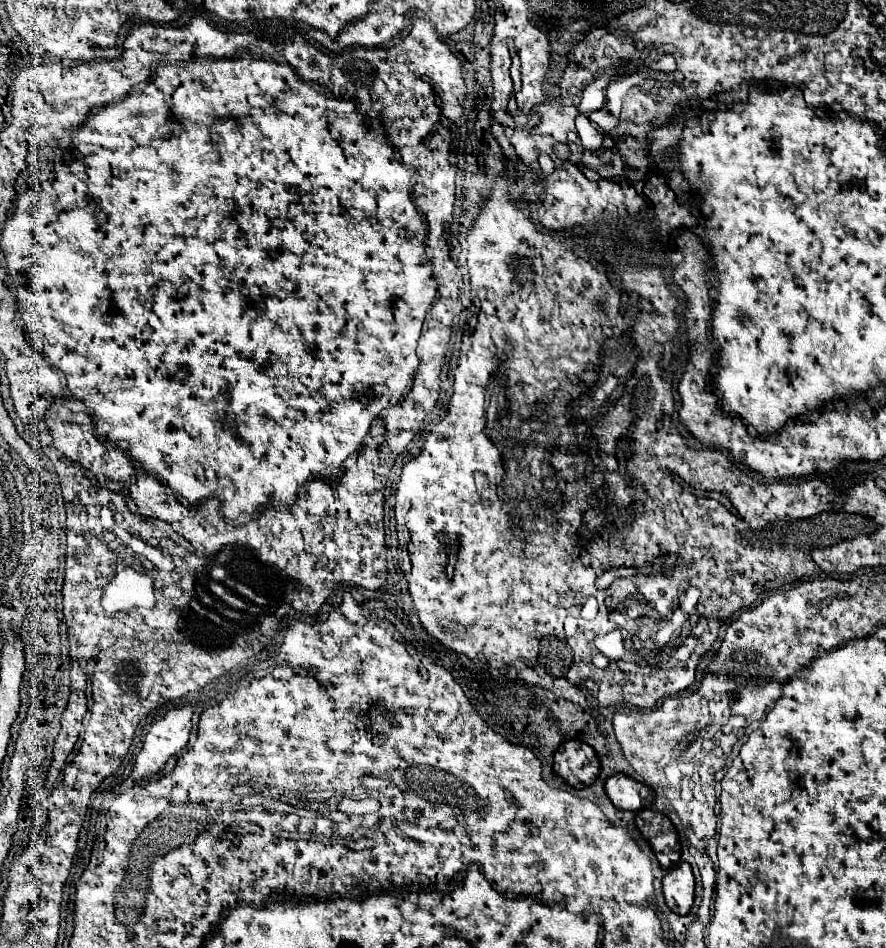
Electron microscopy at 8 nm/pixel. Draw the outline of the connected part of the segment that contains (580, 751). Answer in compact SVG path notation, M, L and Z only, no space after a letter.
M565 740L557 752L553 770L573 788L587 788L599 776L599 758L595 750L581 740Z

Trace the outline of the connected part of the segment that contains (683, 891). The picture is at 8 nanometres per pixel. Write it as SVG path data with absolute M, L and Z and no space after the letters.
M679 862L673 870L669 870L663 878L663 894L667 906L675 914L689 914L693 906L693 892L695 892L695 882L693 882L693 872L687 862Z

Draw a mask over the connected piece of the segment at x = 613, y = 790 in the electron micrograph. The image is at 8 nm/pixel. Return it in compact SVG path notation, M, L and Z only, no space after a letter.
M615 774L605 784L607 796L619 810L643 810L653 804L653 790L625 774Z

